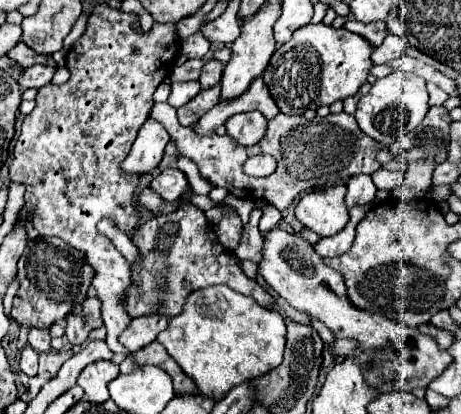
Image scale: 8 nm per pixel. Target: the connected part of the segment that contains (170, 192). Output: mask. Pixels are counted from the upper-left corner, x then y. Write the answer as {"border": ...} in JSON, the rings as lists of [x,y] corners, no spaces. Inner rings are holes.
{"border":[[[166,168],[166,170],[162,170],[162,174],[160,176],[156,176],[154,180],[152,180],[152,184],[150,184],[164,200],[168,200],[168,202],[174,202],[174,200],[178,200],[186,190],[188,190],[188,178],[186,178],[186,174],[182,172],[182,170],[178,170],[178,168]]]}

